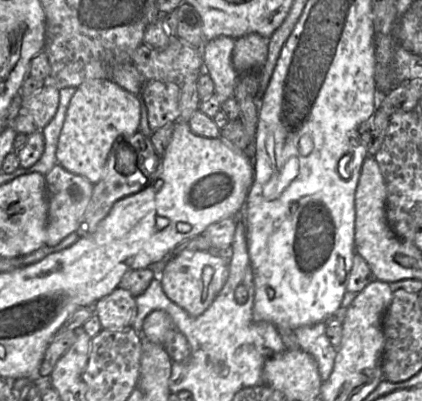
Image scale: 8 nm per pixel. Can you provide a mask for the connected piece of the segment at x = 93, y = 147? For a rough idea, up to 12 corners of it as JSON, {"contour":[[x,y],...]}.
{"contour":[[110,78],[72,96],[57,164],[96,184],[141,99]]}

